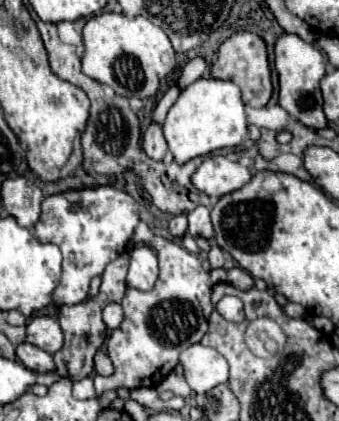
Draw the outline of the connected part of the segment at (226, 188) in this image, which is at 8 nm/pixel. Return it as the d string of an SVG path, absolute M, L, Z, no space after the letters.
M214 155L204 159L204 163L196 169L196 173L192 175L192 183L198 191L210 197L222 197L240 189L244 183L250 181L250 177L252 173L248 167L242 167L228 157Z

